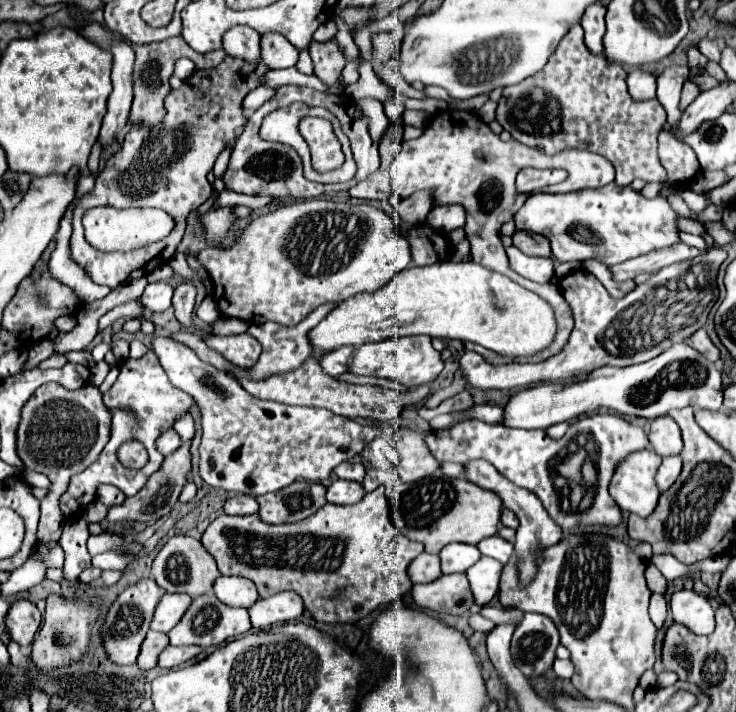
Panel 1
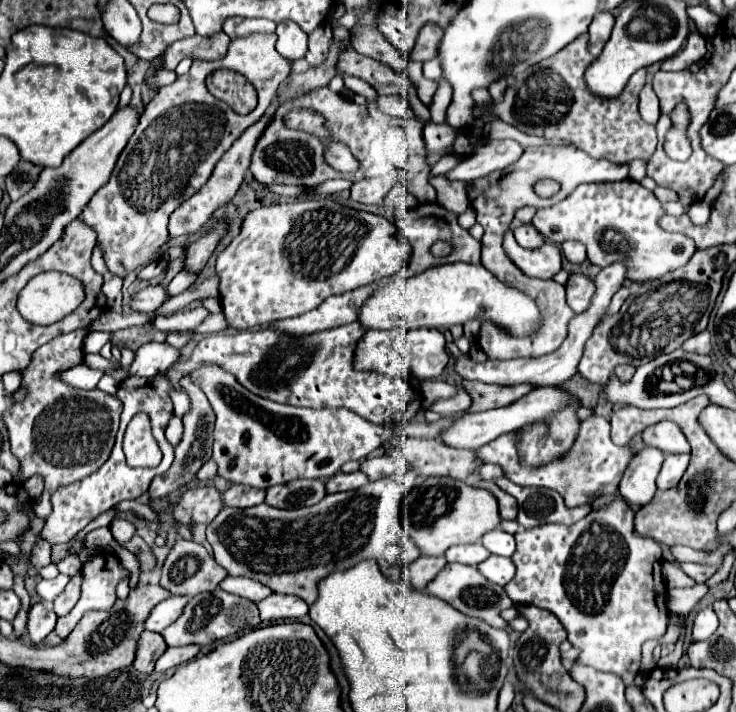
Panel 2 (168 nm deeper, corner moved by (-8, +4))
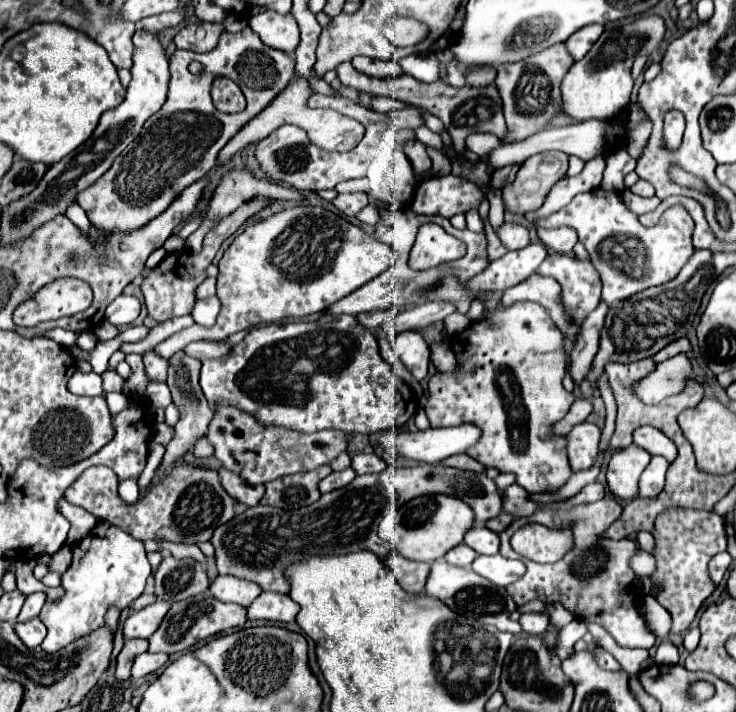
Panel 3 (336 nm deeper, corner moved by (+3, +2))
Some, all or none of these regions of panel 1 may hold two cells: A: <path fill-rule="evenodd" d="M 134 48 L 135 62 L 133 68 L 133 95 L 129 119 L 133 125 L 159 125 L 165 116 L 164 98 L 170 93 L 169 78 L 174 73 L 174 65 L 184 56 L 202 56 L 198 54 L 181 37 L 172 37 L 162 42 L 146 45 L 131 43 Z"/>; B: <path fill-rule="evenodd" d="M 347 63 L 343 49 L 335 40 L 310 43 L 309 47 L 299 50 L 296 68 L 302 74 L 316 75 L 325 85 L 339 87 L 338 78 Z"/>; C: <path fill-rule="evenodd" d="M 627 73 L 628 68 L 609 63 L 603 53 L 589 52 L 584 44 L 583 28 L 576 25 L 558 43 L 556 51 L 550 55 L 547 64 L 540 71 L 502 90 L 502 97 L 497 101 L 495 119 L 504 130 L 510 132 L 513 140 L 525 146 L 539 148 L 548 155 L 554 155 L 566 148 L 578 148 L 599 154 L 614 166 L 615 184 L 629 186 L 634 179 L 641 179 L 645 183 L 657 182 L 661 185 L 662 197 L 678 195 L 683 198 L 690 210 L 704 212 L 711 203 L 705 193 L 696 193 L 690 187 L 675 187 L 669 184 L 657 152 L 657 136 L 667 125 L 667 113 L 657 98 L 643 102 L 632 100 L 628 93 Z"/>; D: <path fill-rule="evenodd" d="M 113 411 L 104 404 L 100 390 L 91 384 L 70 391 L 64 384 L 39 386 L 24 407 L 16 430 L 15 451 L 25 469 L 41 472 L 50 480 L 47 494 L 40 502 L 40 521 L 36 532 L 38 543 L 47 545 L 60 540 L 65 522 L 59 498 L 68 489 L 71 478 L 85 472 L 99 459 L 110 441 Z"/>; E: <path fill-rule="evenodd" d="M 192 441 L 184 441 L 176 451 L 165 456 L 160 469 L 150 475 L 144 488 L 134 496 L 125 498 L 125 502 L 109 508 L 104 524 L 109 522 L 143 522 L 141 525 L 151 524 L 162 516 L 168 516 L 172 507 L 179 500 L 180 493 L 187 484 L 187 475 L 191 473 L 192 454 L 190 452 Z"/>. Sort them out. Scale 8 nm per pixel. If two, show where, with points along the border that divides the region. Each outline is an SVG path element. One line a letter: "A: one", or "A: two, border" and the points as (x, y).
A: one
B: two, border (309, 47), (308, 52), (314, 74)
C: one
D: one
E: one

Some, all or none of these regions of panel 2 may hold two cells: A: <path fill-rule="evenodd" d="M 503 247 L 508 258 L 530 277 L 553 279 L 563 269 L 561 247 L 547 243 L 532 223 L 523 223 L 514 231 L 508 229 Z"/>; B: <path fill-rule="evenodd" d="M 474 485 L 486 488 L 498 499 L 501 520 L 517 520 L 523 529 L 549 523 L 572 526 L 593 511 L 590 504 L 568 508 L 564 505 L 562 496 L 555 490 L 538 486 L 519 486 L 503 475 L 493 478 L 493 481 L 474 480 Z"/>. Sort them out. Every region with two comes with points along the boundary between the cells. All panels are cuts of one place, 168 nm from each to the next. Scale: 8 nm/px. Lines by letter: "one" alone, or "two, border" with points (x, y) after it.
A: two, border (513, 231), (515, 241), (526, 248), (534, 249), (544, 242), (546, 243)
B: two, border (493, 480), (501, 489), (515, 499), (518, 507), (517, 519)

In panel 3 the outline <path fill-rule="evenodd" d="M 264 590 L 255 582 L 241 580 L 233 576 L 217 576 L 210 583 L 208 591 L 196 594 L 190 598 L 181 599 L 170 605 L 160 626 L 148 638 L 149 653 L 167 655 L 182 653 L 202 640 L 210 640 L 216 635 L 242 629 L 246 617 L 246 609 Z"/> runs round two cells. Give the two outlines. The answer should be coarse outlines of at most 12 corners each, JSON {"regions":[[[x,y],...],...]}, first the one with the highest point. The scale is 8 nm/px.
{"regions":[[[218,575],[208,591],[247,609],[264,590],[255,582]],[[205,591],[170,605],[149,653],[242,629],[246,608]]]}

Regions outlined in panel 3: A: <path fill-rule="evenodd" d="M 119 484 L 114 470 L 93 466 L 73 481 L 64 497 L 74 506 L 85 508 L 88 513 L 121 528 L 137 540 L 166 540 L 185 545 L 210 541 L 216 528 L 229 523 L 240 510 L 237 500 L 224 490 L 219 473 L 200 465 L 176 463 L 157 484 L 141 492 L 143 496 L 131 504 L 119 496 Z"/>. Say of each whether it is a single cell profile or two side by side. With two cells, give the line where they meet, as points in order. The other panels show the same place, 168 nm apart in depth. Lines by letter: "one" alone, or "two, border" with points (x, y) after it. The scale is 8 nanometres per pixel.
A: one

